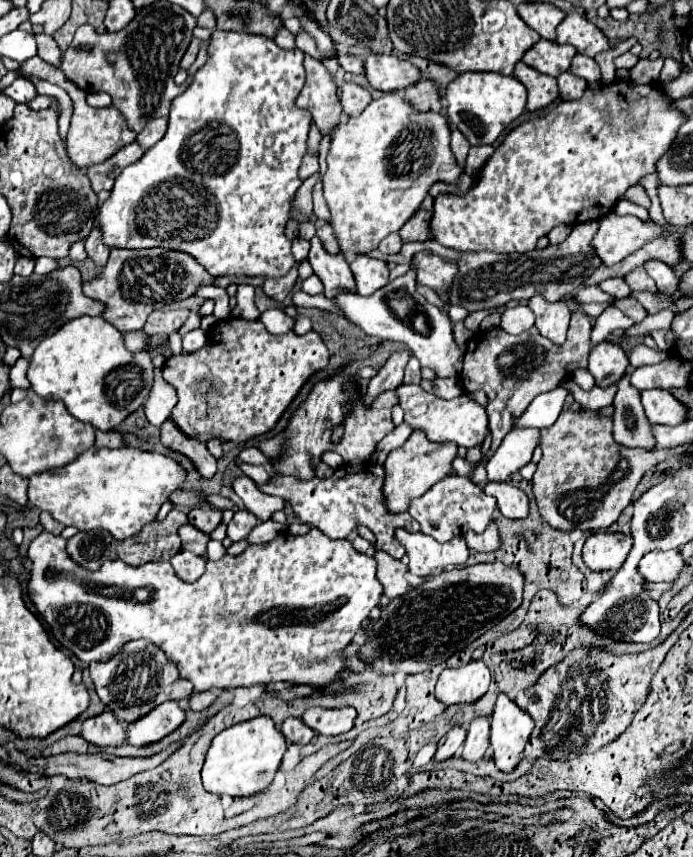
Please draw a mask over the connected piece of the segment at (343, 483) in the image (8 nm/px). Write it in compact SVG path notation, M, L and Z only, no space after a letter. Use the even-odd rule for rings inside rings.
M364 462L364 464L344 464L340 466L334 476L328 480L312 478L308 482L298 480L294 476L280 476L272 474L266 484L256 484L264 494L270 496L280 496L288 500L294 508L294 512L300 516L304 524L310 524L324 532L328 538L348 538L352 530L356 530L358 524L368 526L374 536L376 536L376 550L388 552L392 558L402 558L404 556L404 546L394 538L396 528L404 528L408 532L418 532L420 524L408 514L390 514L384 510L382 502L382 482L384 482L384 468L374 462Z

